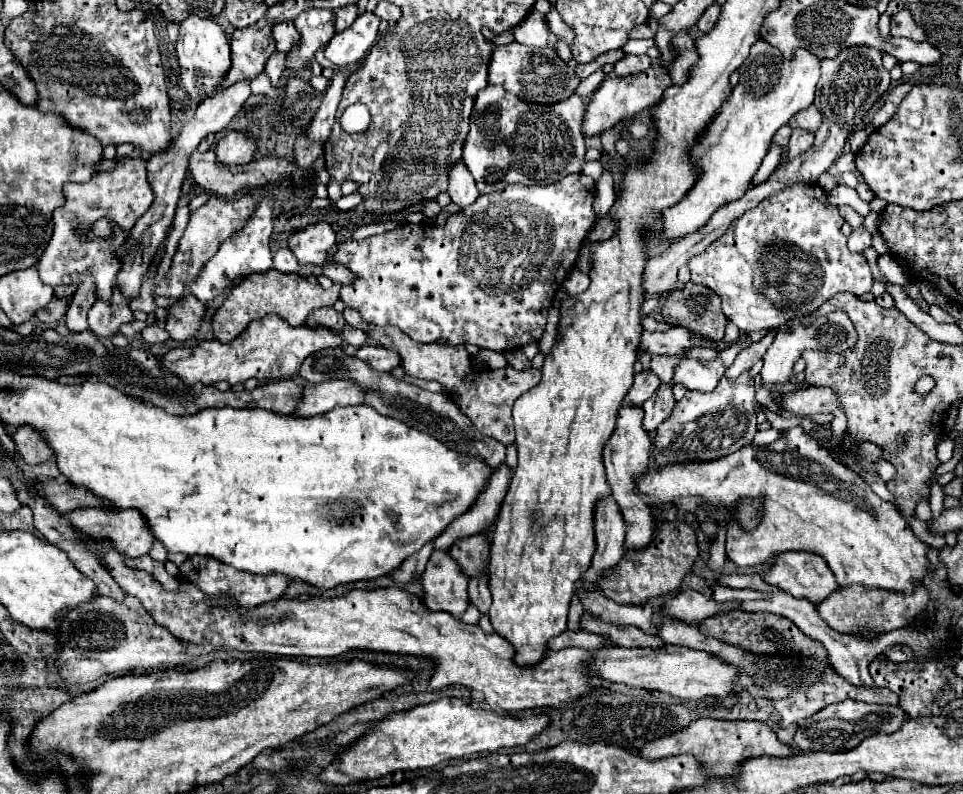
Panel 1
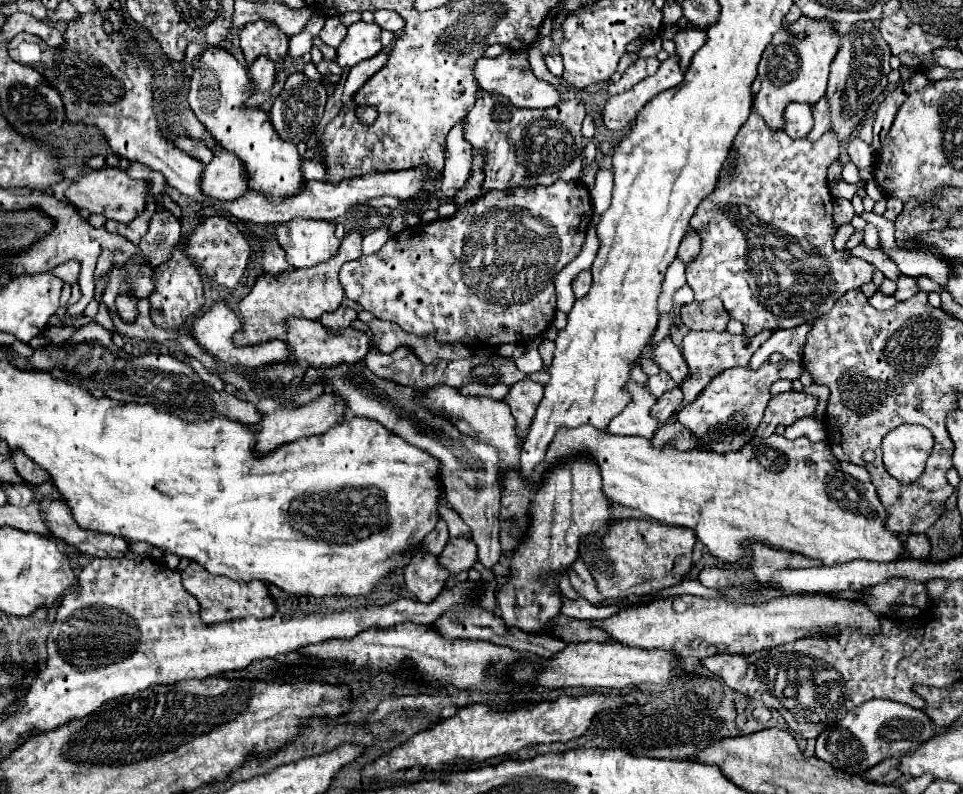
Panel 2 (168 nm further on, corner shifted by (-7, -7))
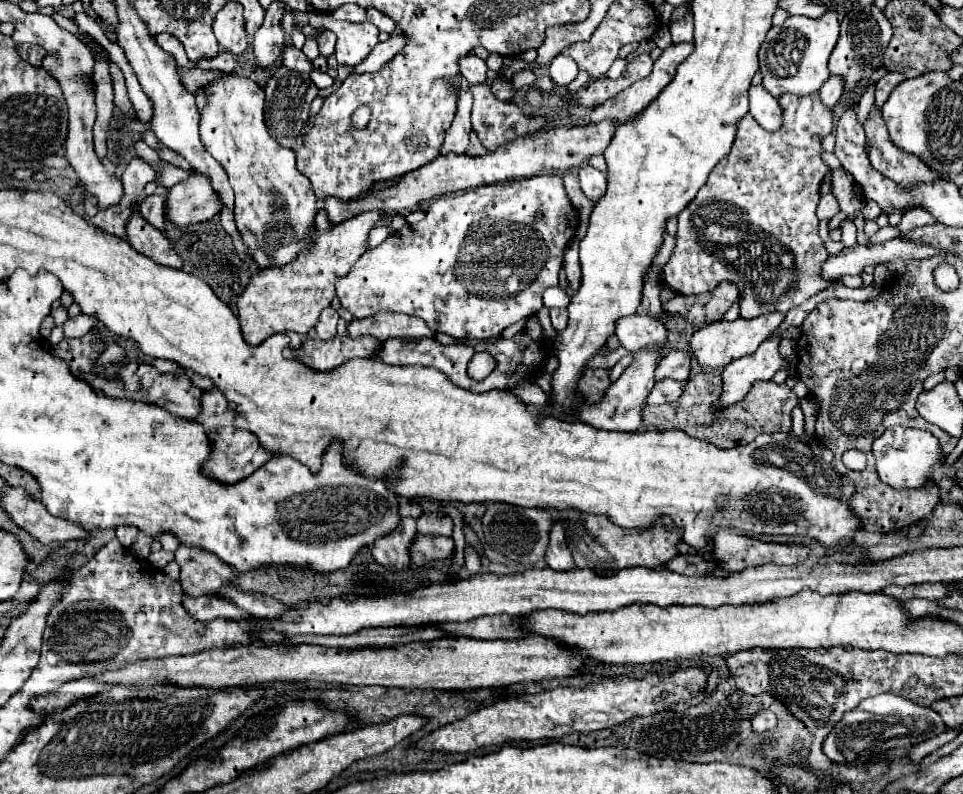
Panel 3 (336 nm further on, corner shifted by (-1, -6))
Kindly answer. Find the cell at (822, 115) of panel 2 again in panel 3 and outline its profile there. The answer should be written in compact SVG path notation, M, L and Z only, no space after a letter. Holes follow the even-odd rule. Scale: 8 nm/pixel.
M830 76L830 78L822 84L822 88L820 88L820 98L822 98L822 102L824 102L828 108L834 108L836 102L840 100L842 92L844 92L842 76Z

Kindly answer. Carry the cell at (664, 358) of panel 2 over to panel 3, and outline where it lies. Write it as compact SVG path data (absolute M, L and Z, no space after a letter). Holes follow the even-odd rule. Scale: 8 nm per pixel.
M646 314L626 316L616 324L616 336L628 352L636 352L646 344L666 346L666 334L668 330L664 328L664 324L658 324L658 320Z

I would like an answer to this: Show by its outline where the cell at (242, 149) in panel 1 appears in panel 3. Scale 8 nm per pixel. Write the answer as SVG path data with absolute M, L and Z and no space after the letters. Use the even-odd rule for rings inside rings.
M192 174L188 180L178 182L166 198L166 220L176 228L188 228L198 222L210 220L220 212L218 196L210 180L202 174Z

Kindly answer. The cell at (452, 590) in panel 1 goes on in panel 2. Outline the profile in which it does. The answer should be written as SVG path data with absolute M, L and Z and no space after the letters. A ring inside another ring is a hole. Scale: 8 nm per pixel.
M416 553L404 569L406 585L420 603L434 601L444 591L448 577L450 573L438 565L438 557L424 553Z

